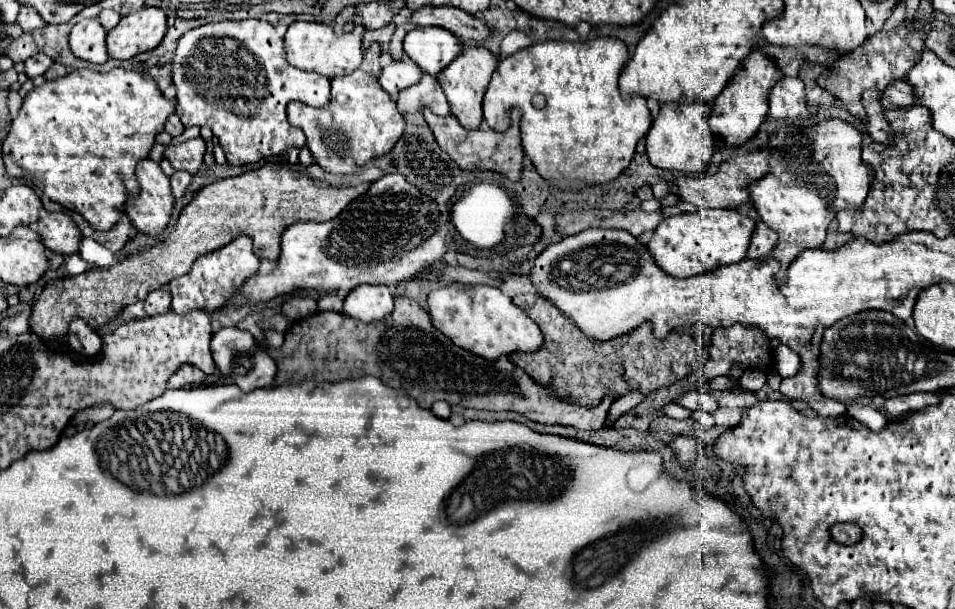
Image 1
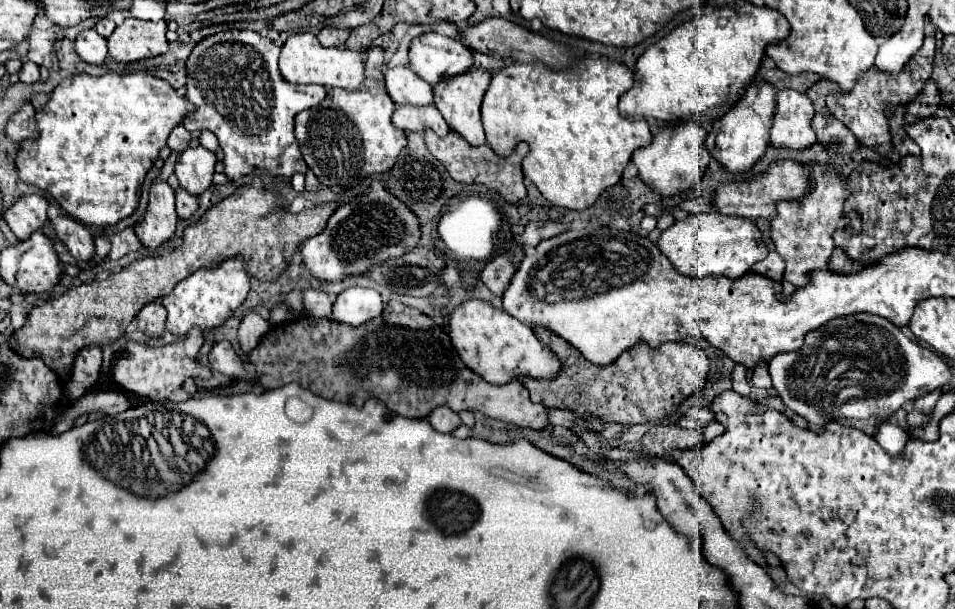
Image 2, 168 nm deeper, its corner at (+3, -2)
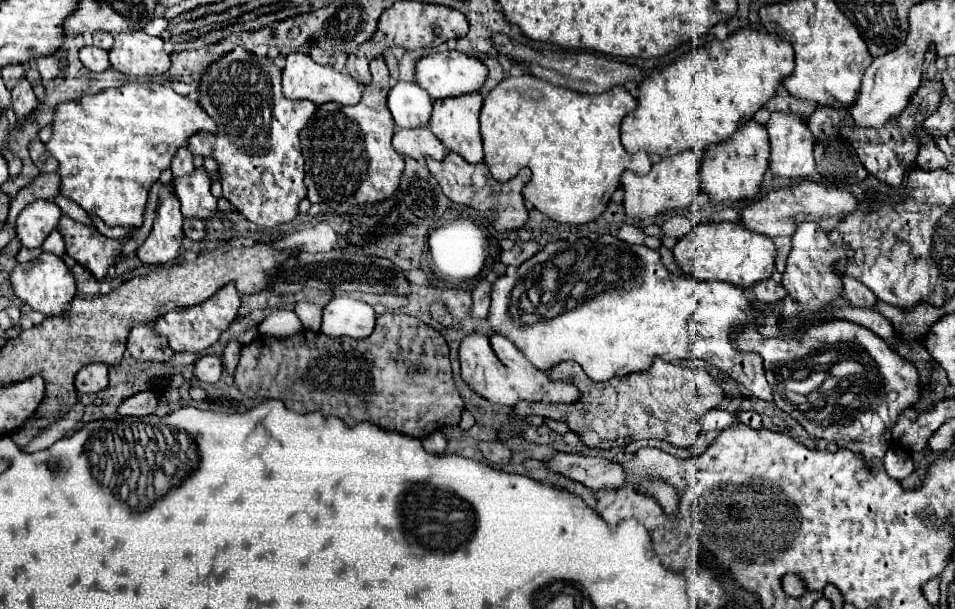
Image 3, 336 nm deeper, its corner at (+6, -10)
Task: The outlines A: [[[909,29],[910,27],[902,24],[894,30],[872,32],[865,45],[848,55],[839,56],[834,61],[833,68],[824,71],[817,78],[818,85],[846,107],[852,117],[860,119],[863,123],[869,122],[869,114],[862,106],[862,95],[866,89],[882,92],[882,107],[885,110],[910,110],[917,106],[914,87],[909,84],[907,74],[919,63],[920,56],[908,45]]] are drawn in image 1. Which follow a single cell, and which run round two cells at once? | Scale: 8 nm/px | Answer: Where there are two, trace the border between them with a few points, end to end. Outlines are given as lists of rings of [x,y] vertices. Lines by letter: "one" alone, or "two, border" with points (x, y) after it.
A: two, border (906, 79), (895, 81), (882, 92)

